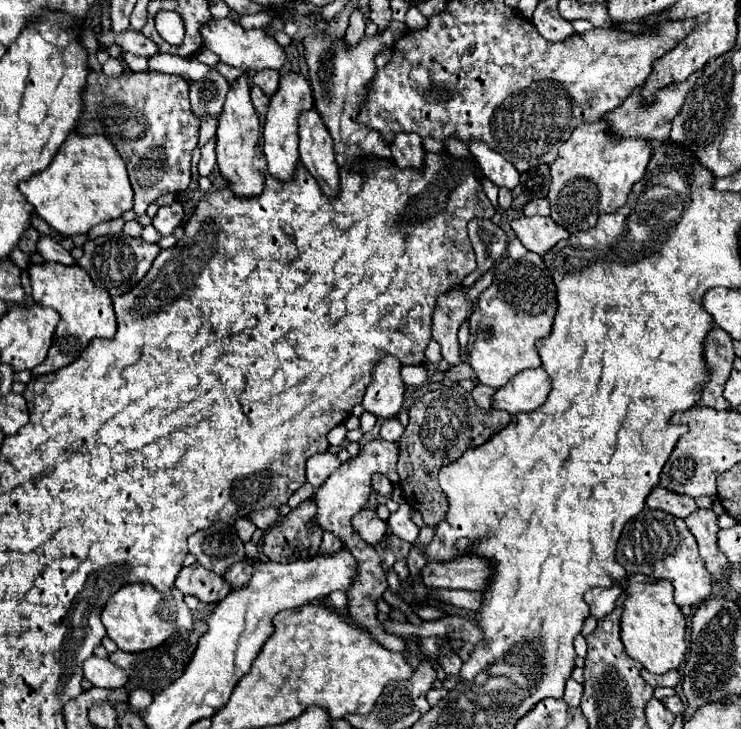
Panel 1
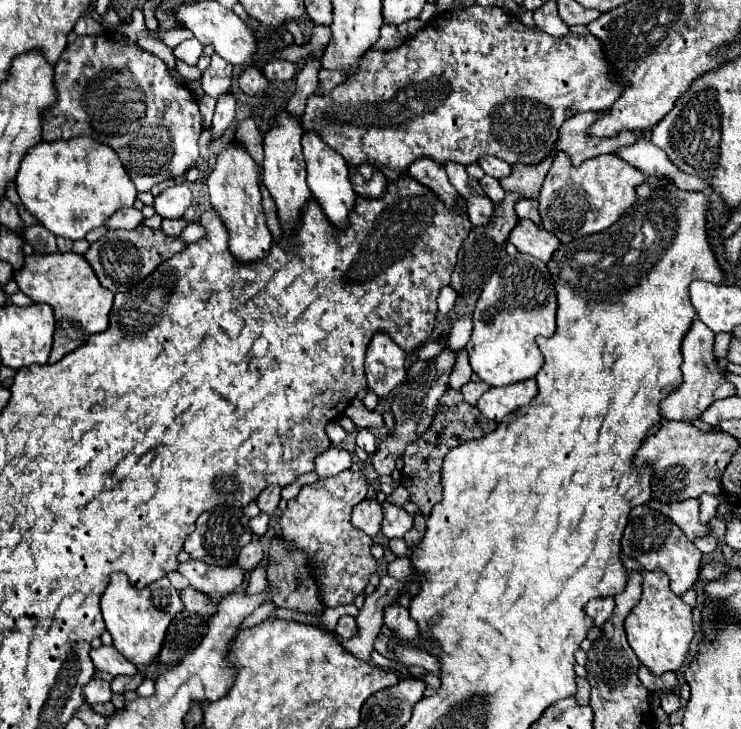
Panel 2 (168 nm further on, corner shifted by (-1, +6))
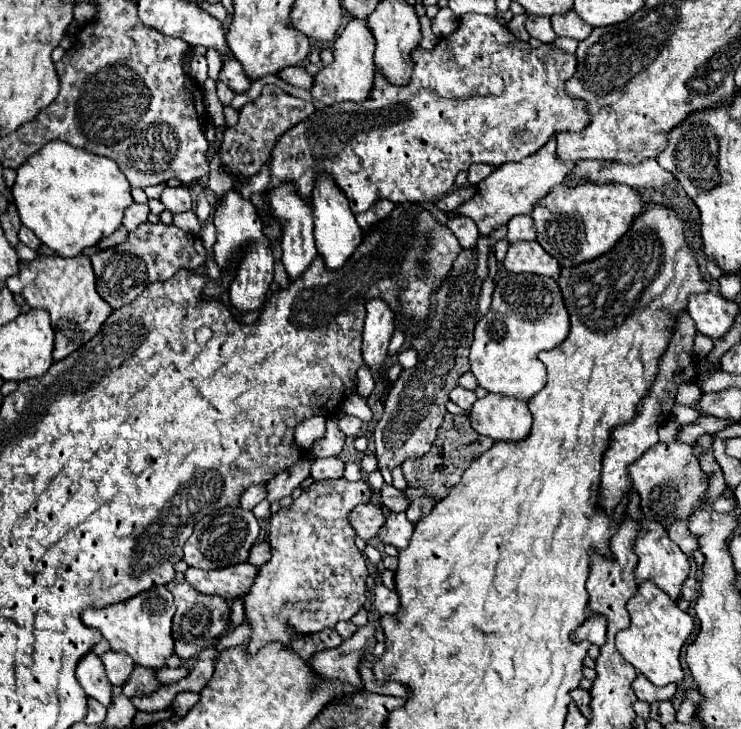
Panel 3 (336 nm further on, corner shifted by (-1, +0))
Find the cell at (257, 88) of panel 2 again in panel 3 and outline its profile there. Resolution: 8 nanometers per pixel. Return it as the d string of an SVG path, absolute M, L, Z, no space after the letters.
M224 56L224 68L222 68L220 78L236 94L244 94L250 88L250 78L244 74L244 68L236 58L226 58Z

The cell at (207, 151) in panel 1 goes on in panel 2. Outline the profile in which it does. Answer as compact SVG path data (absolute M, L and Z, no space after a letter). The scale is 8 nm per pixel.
M224 92L222 96L218 96L214 118L212 118L212 136L214 136L214 140L210 142L210 146L214 146L220 140L220 136L226 132L226 128L232 124L234 108L236 108L236 100L230 92Z

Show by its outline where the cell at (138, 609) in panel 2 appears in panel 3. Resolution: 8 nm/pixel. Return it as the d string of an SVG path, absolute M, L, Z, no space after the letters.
M156 586L152 590L140 592L134 598L104 608L86 608L82 620L86 626L96 628L110 642L114 652L126 652L132 660L144 668L162 668L166 660L174 654L172 640L172 618L176 606L174 598L166 586Z

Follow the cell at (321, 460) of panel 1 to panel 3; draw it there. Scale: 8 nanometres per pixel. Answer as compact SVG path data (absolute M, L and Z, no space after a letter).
M338 456L330 458L314 458L312 462L312 478L314 480L328 480L328 478L340 478L344 474L344 460Z

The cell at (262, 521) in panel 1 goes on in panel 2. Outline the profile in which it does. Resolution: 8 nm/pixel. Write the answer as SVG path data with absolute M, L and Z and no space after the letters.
M266 486L262 492L260 492L260 496L258 496L258 506L260 506L260 510L262 512L266 512L266 514L272 514L274 510L276 510L276 506L278 506L278 502L280 502L280 486Z

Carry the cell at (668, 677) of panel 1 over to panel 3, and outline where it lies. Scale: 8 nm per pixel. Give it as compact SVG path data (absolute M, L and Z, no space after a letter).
M638 674L636 680L632 682L634 694L638 696L638 700L646 700L646 702L658 702L658 700L670 700L676 694L676 684L668 684L664 688L654 686L650 680L646 680L646 676Z

